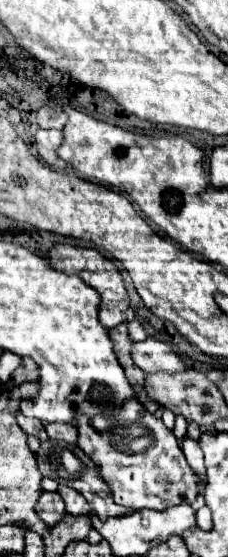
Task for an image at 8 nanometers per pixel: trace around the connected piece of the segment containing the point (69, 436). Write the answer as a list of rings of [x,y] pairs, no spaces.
[[[45,423],[45,431],[53,441],[77,443],[77,429],[71,423]]]

